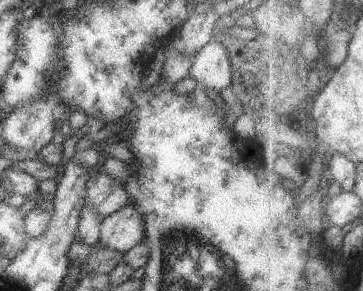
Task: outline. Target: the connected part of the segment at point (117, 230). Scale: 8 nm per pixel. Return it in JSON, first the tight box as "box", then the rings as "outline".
{"box":[101,201,145,253],"outline":[[[134,201],[102,219],[101,240],[106,248],[125,253],[145,238],[145,222]]]}

